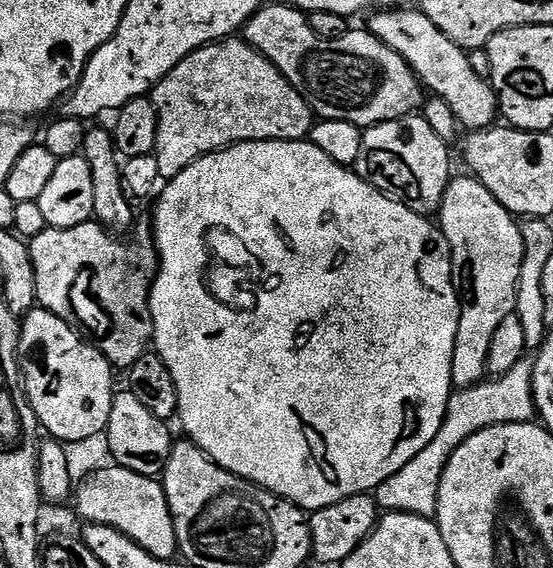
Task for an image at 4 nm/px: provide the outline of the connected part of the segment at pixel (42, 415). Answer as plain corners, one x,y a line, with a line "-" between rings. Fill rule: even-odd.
35,306
19,324
17,338
17,363
21,366
21,378
25,385
25,397
35,410
37,423
52,439
66,446
81,444
92,436
106,431
111,418
111,402
115,395
113,375
115,369
99,349
94,348
72,324
63,322
46,308

